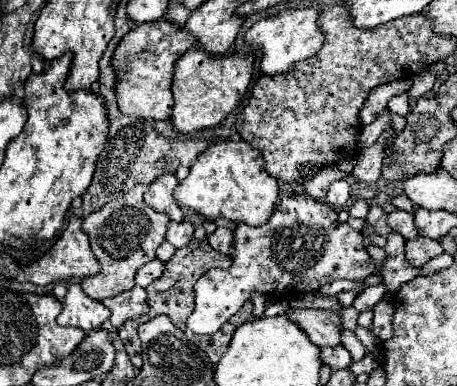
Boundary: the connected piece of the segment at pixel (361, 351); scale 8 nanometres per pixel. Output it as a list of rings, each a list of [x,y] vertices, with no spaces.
[[[341,329],[341,337],[343,337],[343,345],[349,349],[353,361],[359,361],[359,359],[365,357],[365,347],[363,347],[363,343],[355,337],[353,331],[349,331],[349,329]]]

